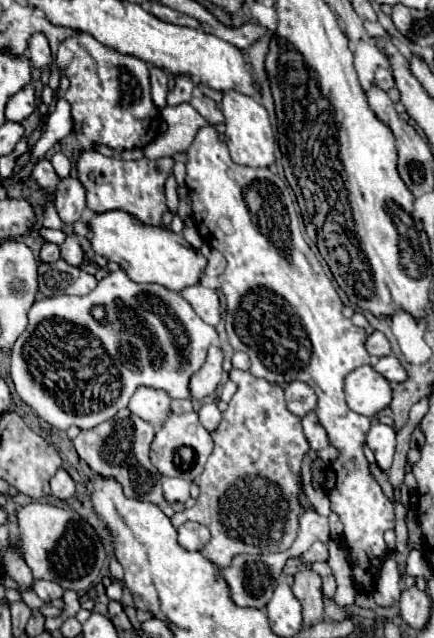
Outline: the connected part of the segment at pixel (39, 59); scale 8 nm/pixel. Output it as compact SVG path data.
M35 33L31 39L29 39L29 61L33 67L47 67L51 65L51 49L49 49L49 41L43 33Z

